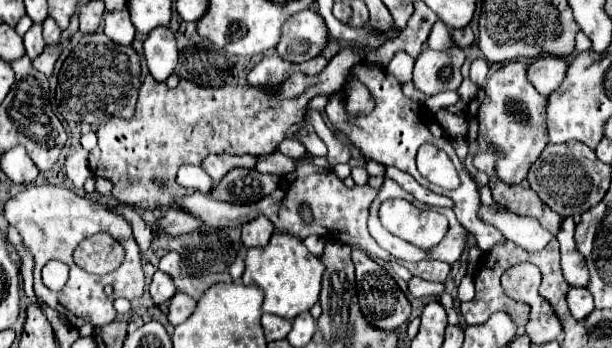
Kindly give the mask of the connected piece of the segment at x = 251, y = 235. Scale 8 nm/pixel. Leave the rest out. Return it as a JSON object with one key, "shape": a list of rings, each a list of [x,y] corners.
{"shape":[[[258,217],[242,225],[242,243],[246,247],[252,247],[248,249],[244,259],[246,269],[242,281],[244,285],[260,285],[264,289],[264,303],[262,303],[264,313],[274,313],[284,319],[294,319],[296,315],[310,311],[310,307],[318,301],[324,265],[316,255],[312,255],[304,247],[302,239],[296,239],[290,233],[274,233],[274,235],[272,233],[274,225],[266,217]]]}

